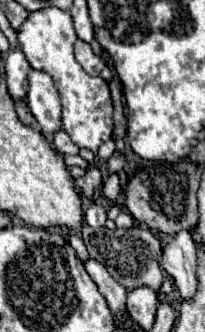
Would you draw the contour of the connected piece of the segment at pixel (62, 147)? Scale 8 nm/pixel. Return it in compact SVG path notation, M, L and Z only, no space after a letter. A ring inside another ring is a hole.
M59 129L59 131L53 135L53 145L55 145L57 151L69 153L69 155L77 155L77 151L79 151L79 147L75 147L75 143L71 143L69 135L67 135L63 129Z

